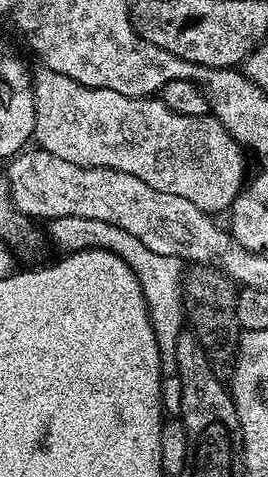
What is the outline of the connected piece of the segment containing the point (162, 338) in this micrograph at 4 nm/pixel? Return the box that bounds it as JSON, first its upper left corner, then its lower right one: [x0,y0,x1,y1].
[49,216,184,378]

